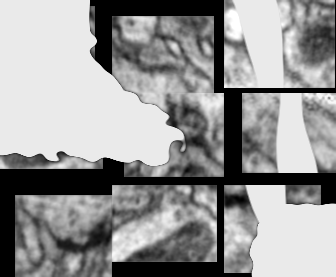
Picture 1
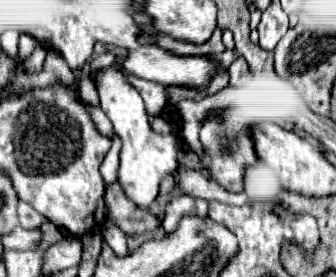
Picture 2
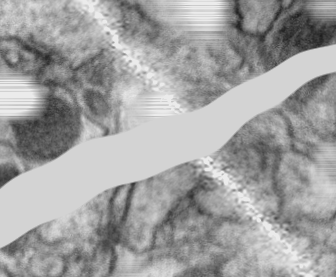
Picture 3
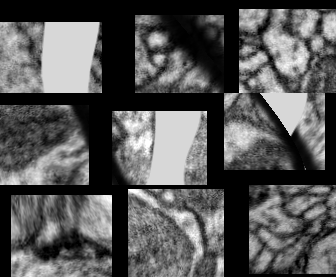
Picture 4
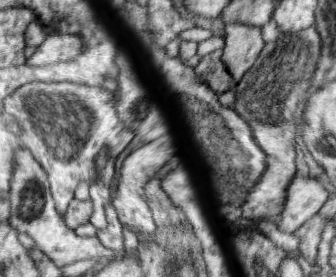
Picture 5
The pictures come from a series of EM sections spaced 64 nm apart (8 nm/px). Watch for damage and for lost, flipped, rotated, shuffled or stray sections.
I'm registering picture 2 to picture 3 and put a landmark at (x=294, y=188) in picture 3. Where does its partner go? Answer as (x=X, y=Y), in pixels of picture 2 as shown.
(x=291, y=170)

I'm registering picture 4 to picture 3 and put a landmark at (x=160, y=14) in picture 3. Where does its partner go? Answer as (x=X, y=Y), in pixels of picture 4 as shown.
(x=12, y=63)

